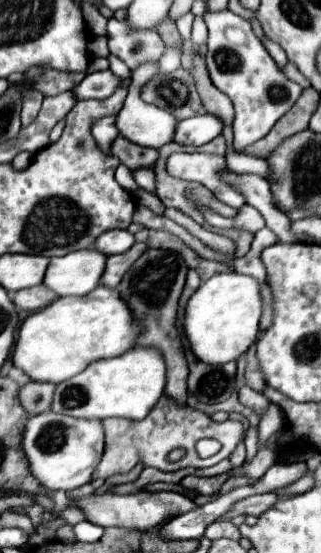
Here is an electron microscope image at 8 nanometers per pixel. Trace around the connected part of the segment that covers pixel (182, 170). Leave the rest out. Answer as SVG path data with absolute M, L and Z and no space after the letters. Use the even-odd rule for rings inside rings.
M176 153L167 159L166 167L172 177L201 181L207 189L211 189L217 199L235 209L245 205L243 195L231 183L221 179L221 171L225 169L225 157L207 153Z

